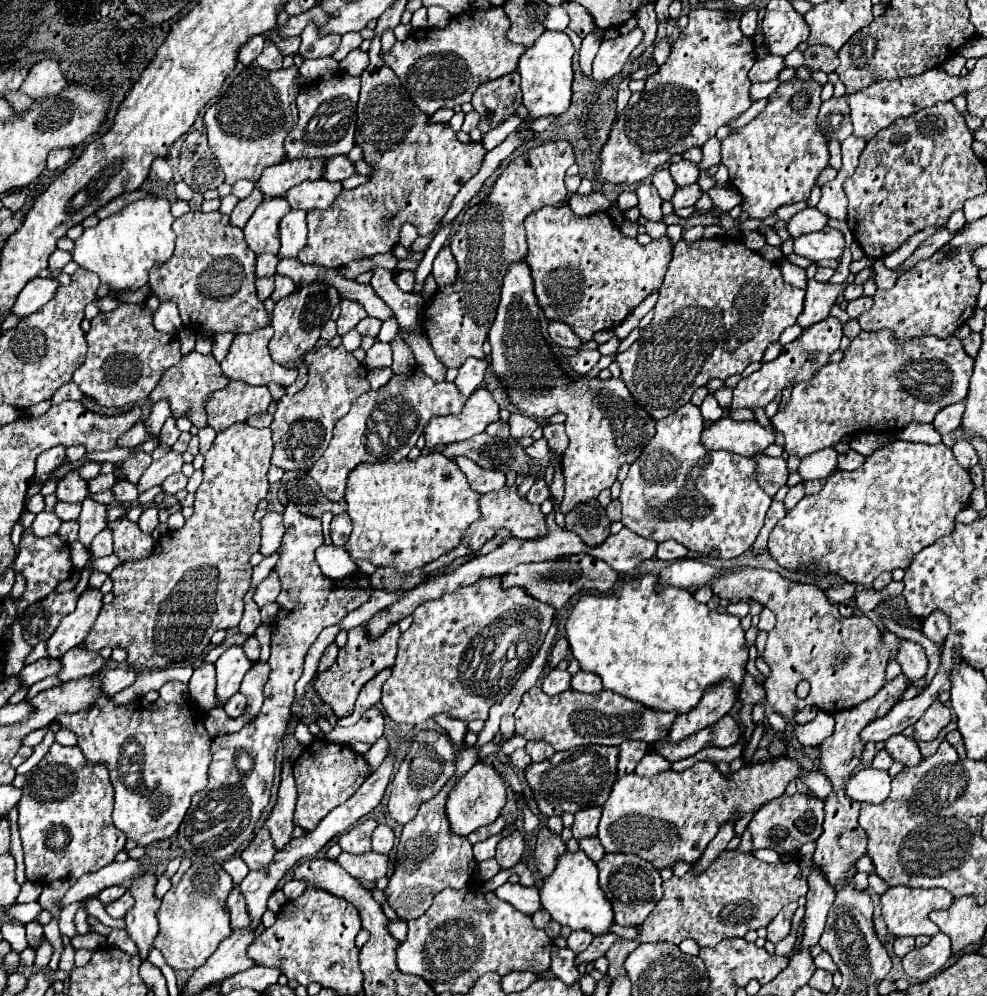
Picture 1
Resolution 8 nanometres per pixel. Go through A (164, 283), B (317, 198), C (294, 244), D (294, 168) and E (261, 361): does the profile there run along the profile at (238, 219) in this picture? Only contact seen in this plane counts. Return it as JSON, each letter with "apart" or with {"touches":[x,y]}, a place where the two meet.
{"A":{"touches":[233,224]},"B":"apart","C":"apart","D":{"touches":[260,191]},"E":"apart"}

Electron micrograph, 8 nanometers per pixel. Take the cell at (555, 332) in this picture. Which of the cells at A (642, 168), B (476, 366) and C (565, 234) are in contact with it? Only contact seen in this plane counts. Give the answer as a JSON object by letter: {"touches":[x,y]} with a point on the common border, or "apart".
{"A":"apart","B":"apart","C":{"touches":[571,329]}}

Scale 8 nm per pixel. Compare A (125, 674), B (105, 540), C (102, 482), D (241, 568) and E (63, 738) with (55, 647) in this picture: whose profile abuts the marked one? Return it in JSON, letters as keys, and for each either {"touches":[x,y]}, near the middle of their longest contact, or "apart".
{"A":"apart","B":"apart","C":"apart","D":{"touches":[93,624]},"E":"apart"}

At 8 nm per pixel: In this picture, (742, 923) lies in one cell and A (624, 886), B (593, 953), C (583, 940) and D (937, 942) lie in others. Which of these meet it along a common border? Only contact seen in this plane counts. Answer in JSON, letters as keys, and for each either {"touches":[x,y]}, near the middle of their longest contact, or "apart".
{"A":{"touches":[654,907]},"B":{"touches":[611,946]},"C":"apart","D":"apart"}

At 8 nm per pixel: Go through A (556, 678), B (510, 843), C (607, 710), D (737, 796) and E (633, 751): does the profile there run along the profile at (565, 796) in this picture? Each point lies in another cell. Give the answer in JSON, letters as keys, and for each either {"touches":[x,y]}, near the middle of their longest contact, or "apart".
{"A":"apart","B":"apart","C":{"touches":[588,744]},"D":{"touches":[609,791]},"E":{"touches":[617,762]}}

